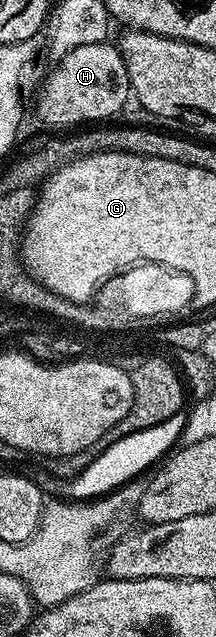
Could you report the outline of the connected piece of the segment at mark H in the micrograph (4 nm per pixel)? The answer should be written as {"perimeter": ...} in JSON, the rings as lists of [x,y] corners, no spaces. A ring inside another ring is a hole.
{"perimeter":[[[105,42],[102,44],[87,44],[86,46],[78,46],[74,50],[70,50],[65,56],[59,57],[55,61],[56,69],[53,70],[52,73],[49,74],[48,77],[44,80],[44,85],[40,88],[40,101],[36,104],[36,112],[40,115],[40,120],[44,124],[49,124],[49,129],[52,130],[72,130],[77,126],[92,126],[97,122],[108,122],[111,116],[119,117],[121,113],[123,113],[124,109],[129,107],[130,97],[132,96],[132,87],[130,86],[130,78],[126,74],[126,62],[122,58],[122,54],[120,53],[119,47],[115,43]]]}

